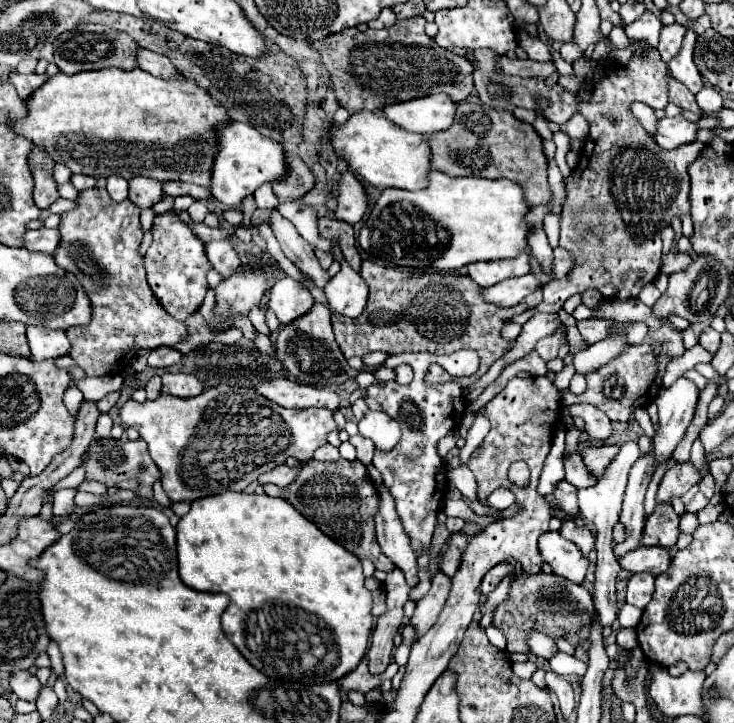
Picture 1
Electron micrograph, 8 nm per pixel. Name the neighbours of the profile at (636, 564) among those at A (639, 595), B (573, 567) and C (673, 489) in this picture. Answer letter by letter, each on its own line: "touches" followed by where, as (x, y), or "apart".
A: touches (645, 572)
B: apart
C: apart

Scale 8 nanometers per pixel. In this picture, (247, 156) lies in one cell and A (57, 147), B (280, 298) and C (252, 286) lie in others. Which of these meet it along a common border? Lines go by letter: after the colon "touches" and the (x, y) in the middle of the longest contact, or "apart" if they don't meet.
A: touches (217, 152)
B: apart
C: apart

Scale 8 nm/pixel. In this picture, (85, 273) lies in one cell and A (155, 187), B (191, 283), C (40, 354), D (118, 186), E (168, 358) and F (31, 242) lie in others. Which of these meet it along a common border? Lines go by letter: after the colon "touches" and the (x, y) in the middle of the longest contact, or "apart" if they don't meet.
A: touches (134, 203)
B: touches (156, 298)
C: touches (69, 341)
D: touches (112, 198)
E: touches (161, 345)
F: touches (57, 240)

